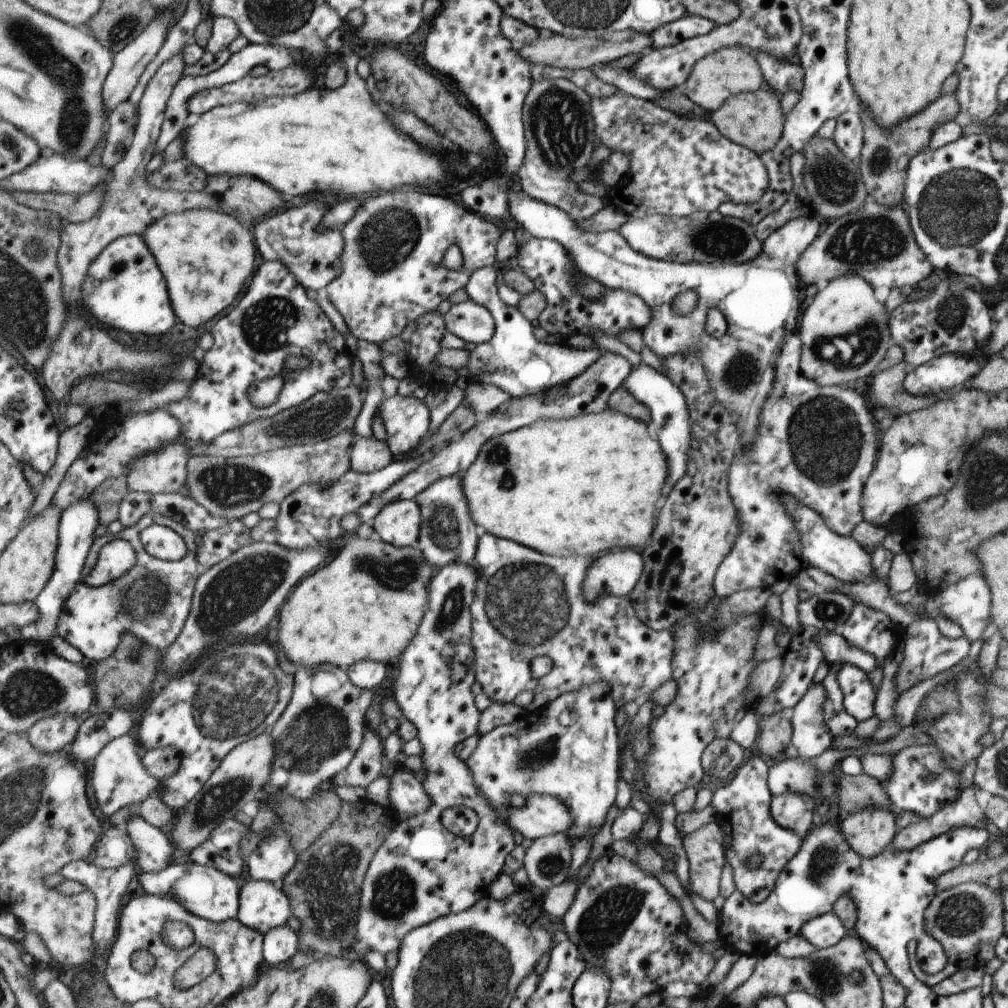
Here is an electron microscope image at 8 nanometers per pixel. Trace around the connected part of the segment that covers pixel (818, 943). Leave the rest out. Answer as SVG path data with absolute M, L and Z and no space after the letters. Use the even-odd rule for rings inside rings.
M828 913L806 923L799 935L815 949L827 949L835 946L847 934L843 924L832 913Z

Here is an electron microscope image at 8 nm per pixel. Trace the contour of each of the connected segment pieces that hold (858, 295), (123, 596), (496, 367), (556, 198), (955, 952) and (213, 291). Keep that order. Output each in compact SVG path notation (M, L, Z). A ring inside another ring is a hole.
M848 273L832 279L815 294L813 302L799 317L795 333L803 336L800 338L803 372L823 386L846 388L851 380L856 384L857 378L865 378L875 370L877 360L886 357L885 352L894 344L890 338L889 317L883 302L873 296L871 284L862 277Z
M148 513L135 527L96 538L87 558L83 577L91 575L103 548L118 539L130 543L136 553L136 566L123 577L101 587L88 586L82 580L69 596L61 614L58 634L75 648L79 648L92 663L114 656L124 635L134 635L147 644L147 647L160 653L169 649L178 640L190 618L198 579L207 571L198 562L195 532L160 513ZM155 524L174 529L185 540L188 552L182 560L163 561L147 552L140 540L140 533Z
M493 267L479 268L466 283L465 292L469 300L482 305L494 318L494 335L468 352L468 382L490 385L505 392L510 399L528 395L539 395L567 384L591 367L601 356L599 350L573 350L561 346L561 341L547 344L535 339L533 328L516 307L506 306L498 298L497 274Z
M542 79L538 81L534 87L529 90L529 93L526 95L523 109L522 109L522 126L525 140L525 156L523 156L523 168L519 168L519 172L517 172L517 178L519 178L519 184L521 184L521 188L525 190L525 192L531 192L535 199L545 200L546 204L554 205L556 208L562 210L567 215L571 216L572 220L577 222L581 222L584 219L589 218L598 212L603 207L603 202L601 198L597 195L589 195L588 193L583 193L580 189L578 189L578 184L575 181L572 181L569 176L572 176L574 171L581 169L582 167L587 166L590 155L593 152L593 139L594 135L592 134L592 119L590 116L590 107L588 102L589 96L583 90L576 88L573 84L570 84L568 81L564 79Z
M970 881L935 894L926 907L923 927L924 932L941 946L946 964L935 975L922 972L915 959L917 942L914 939L909 940L906 945L906 954L912 976L919 983L930 988L959 970L987 968L987 964L991 964L991 960L996 958L997 938L1004 934L1005 920L1001 920L1001 904L1001 892L997 890L995 884L989 884L989 882L983 884Z
M190 209L172 213L153 223L143 238L166 277L175 315L191 327L221 317L240 298L247 280L255 272L257 248L253 234L227 212Z

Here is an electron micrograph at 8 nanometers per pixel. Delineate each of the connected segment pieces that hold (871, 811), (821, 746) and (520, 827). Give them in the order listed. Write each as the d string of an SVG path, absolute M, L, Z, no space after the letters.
M870 807L851 814L839 828L847 840L848 848L860 858L872 858L883 853L893 839L893 814L886 809Z
M812 682L793 708L793 717L789 721L793 729L791 744L801 759L815 759L822 755L833 739L823 723L824 701L822 685Z
M529 795L525 797L523 808L511 808L507 826L524 838L533 841L537 838L563 833L570 828L567 810L554 797Z

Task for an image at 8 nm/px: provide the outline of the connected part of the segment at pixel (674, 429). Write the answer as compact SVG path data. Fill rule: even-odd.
M641 363L632 366L631 372L621 384L634 398L641 402L650 412L648 428L654 437L658 438L663 454L669 466L669 482L666 486L668 492L684 475L688 468L688 459L691 449L691 436L689 427L689 414L685 398L681 390L669 381L666 375Z

